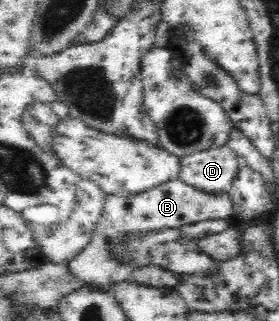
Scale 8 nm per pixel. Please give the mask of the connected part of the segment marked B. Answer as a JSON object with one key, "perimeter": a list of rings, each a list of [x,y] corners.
{"perimeter":[[[180,179],[170,180],[162,185],[137,193],[108,195],[105,197],[105,206],[101,215],[104,223],[104,233],[136,233],[146,235],[148,232],[163,229],[180,229],[185,225],[201,222],[208,219],[226,219],[235,215],[229,194],[209,194],[202,192]]]}

